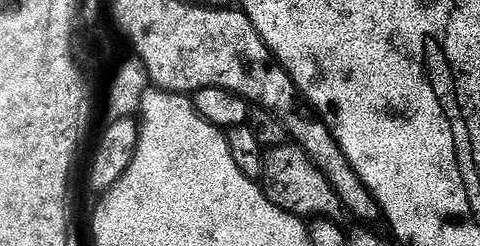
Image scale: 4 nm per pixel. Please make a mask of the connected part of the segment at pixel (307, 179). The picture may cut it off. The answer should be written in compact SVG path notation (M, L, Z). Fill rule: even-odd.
M287 141L280 147L271 147L265 152L260 186L276 206L299 217L338 217L344 208L332 185L306 152L293 142Z

